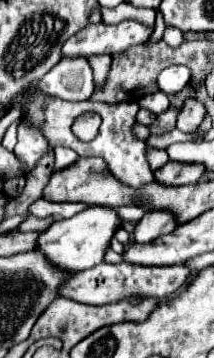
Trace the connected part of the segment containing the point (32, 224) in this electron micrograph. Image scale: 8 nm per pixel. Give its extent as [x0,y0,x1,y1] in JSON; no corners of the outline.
[17,214,54,231]

